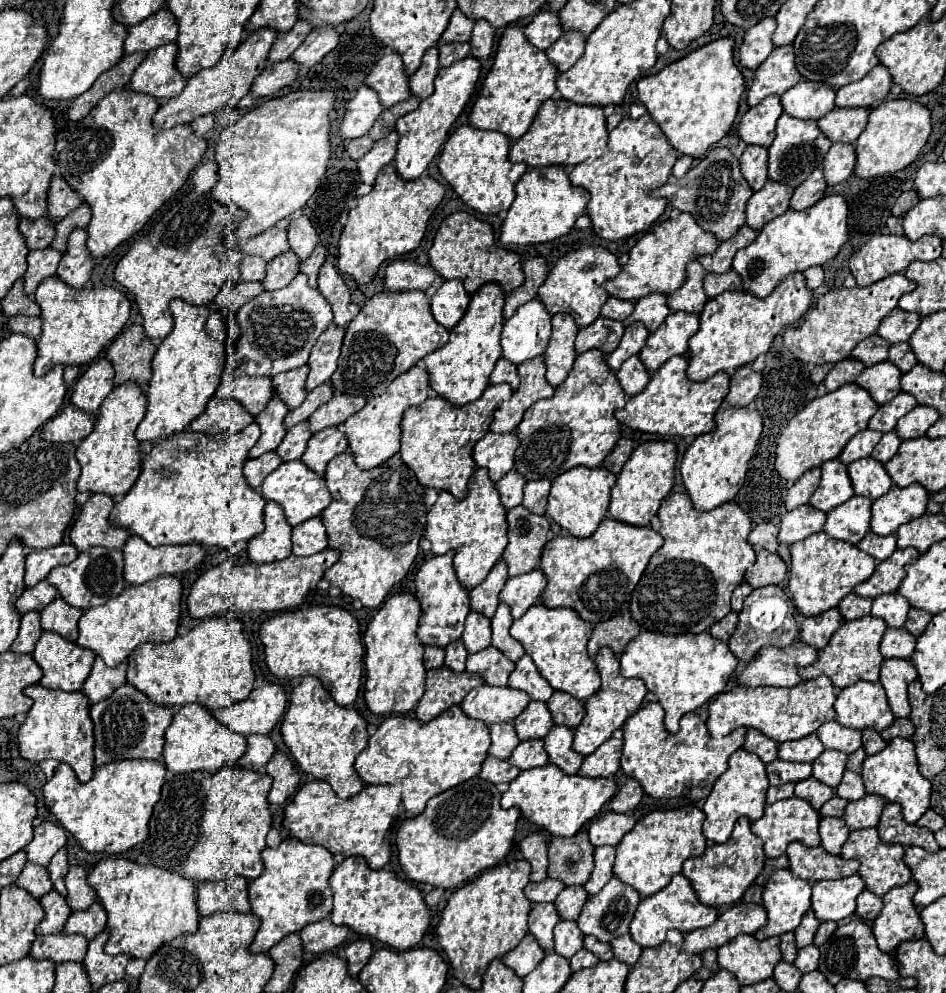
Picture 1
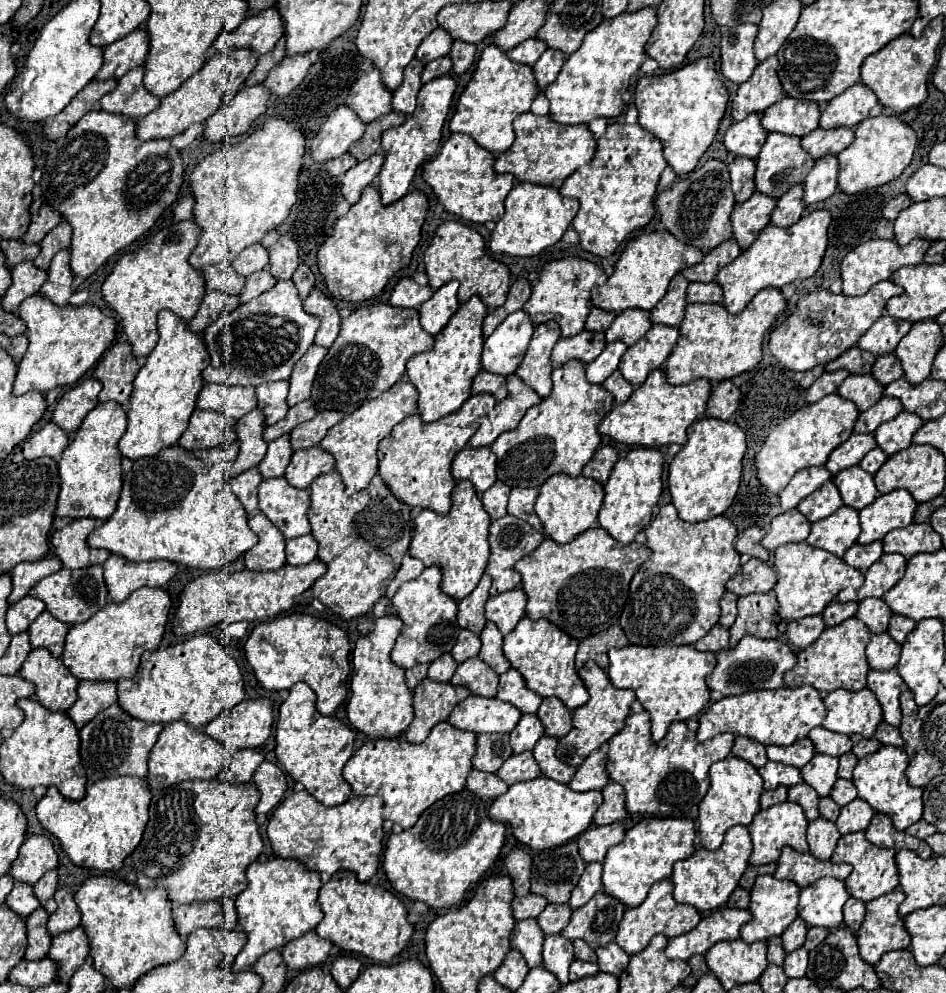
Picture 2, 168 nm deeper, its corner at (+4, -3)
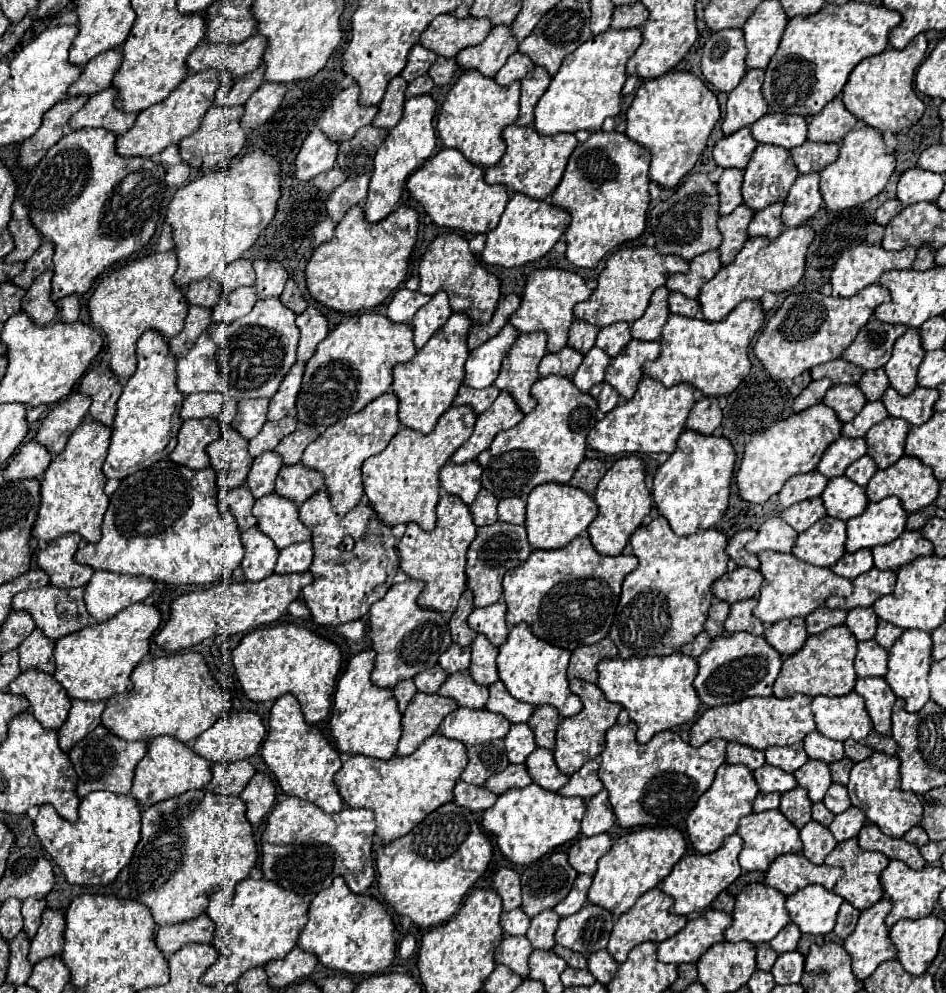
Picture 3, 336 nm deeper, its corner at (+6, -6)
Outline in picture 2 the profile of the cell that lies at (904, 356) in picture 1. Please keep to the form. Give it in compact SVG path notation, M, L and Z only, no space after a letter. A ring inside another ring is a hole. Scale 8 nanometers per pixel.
M894 354L880 356L872 366L872 376L874 380L878 380L880 386L888 386L890 382L902 378L902 366Z

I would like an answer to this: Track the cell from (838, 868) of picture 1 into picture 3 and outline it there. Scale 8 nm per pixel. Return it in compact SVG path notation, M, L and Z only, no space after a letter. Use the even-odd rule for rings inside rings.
M794 853L794 855L780 855L778 859L774 859L770 863L764 883L776 887L778 891L786 891L786 895L792 895L812 883L832 889L836 881L842 877L842 873L844 871L838 867L814 865L802 853Z

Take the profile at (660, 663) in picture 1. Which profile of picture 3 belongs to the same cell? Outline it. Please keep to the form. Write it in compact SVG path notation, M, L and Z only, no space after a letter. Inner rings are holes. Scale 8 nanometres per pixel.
M672 653L664 657L630 657L630 659L602 659L598 663L598 687L606 695L606 699L622 703L622 707L630 713L630 719L638 725L638 743L648 743L656 733L664 729L672 729L688 723L700 709L700 699L694 689L694 677L698 675L698 661L686 657L684 653Z

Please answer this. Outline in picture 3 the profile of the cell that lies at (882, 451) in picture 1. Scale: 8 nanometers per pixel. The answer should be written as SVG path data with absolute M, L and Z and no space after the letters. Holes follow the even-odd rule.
M864 455L864 457L860 457L850 469L846 469L846 477L852 479L854 483L866 487L868 481L870 481L870 477L872 477L876 471L878 471L878 467L876 467L874 459L872 459L870 455Z

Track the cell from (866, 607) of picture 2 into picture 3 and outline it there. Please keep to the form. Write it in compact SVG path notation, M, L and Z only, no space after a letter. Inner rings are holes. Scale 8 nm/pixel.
M856 607L856 609L848 611L846 627L854 633L854 637L858 641L874 639L876 625L878 625L878 617L876 617L872 607Z

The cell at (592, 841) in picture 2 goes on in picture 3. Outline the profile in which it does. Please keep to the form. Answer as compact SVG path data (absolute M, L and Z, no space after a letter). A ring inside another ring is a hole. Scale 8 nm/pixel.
M600 833L600 835L592 835L592 837L580 837L568 851L570 865L578 873L594 875L598 859L610 849L610 845L612 845L612 839L608 833Z

